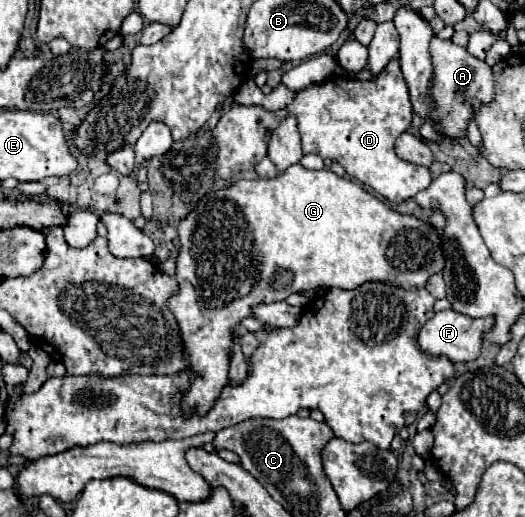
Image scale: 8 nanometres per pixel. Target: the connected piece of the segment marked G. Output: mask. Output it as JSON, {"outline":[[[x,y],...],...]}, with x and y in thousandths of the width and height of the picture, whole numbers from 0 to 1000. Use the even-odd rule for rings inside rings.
{"outline":[[[562,315],[550,327],[543,327],[539,335],[531,335],[520,346],[455,346],[448,350],[440,362],[429,362],[421,369],[410,369],[410,377],[390,377],[375,400],[368,408],[360,408],[360,416],[352,416],[352,424],[345,424],[345,431],[337,435],[341,447],[341,462],[345,462],[345,485],[337,493],[337,528],[333,540],[337,547],[356,544],[368,551],[368,559],[375,563],[337,563],[333,571],[326,571],[318,578],[318,594],[330,602],[341,640],[345,640],[345,656],[349,656],[349,683],[352,683],[352,698],[356,698],[356,714],[364,721],[364,737],[360,749],[349,756],[349,764],[341,768],[341,791],[349,799],[352,810],[360,807],[383,807],[394,803],[406,791],[406,779],[413,779],[413,772],[421,768],[425,749],[436,741],[436,702],[440,702],[440,683],[444,683],[444,667],[448,667],[448,636],[451,629],[470,617],[482,613],[482,594],[493,586],[520,586],[520,582],[539,582],[547,578],[554,567],[573,567],[585,559],[604,559],[604,555],[646,555],[646,559],[676,559],[695,544],[730,544],[730,547],[745,547],[745,551],[760,551],[768,559],[802,559],[810,551],[810,544],[817,540],[817,532],[836,528],[844,520],[844,493],[840,493],[840,474],[836,474],[836,455],[825,439],[817,439],[810,427],[798,427],[790,420],[779,416],[764,416],[749,404],[741,404],[730,389],[722,389],[714,377],[707,377],[703,369],[695,369],[684,354],[642,342],[638,335],[611,327],[611,331],[589,331],[577,319]]]}

